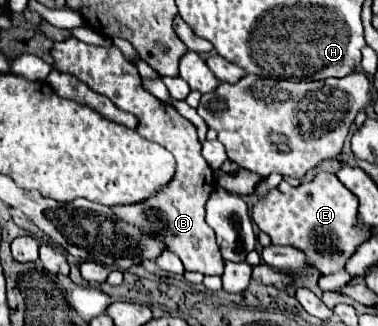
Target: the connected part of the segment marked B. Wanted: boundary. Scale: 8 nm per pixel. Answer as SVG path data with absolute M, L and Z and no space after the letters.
M72 36L64 42L54 44L52 58L58 70L74 74L94 92L108 96L120 110L136 114L140 120L136 132L146 140L162 144L176 158L174 180L168 184L168 188L164 188L162 194L140 204L114 206L112 208L114 214L118 214L122 220L130 224L136 224L146 232L160 236L168 244L168 250L178 254L186 270L194 270L204 276L222 276L224 262L222 262L222 256L218 254L216 236L214 236L214 230L210 230L210 226L204 220L204 206L214 186L214 172L200 154L196 128L186 118L182 118L174 110L174 106L160 102L158 98L154 98L150 92L142 88L136 66L130 64L116 46L112 46L110 50L100 46L90 46Z

